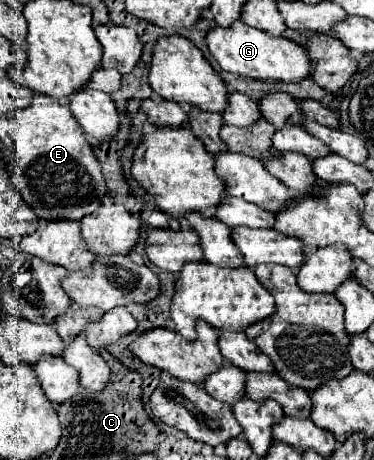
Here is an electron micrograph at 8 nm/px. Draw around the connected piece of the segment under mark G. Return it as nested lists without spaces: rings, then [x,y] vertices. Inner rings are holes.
[[[233,21],[229,27],[215,25],[207,31],[207,47],[211,55],[217,59],[221,69],[255,79],[281,79],[281,81],[301,81],[303,77],[311,75],[309,57],[301,45],[287,37],[273,37],[263,29],[253,29],[243,21]]]

